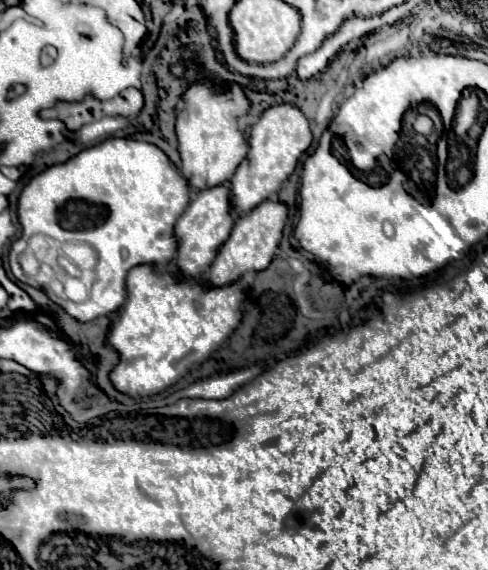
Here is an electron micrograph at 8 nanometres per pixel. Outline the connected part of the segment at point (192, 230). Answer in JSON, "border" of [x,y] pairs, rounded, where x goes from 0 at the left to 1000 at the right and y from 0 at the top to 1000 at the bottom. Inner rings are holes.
{"border":[[[443,325],[430,332],[414,332],[398,342],[381,370],[361,388],[361,416],[365,416],[365,447],[361,447],[361,468],[393,486],[406,489],[422,479],[422,472],[434,465],[439,451],[447,447],[451,433],[463,426],[475,398],[480,398],[480,367],[475,367],[475,339],[463,325]]]}

